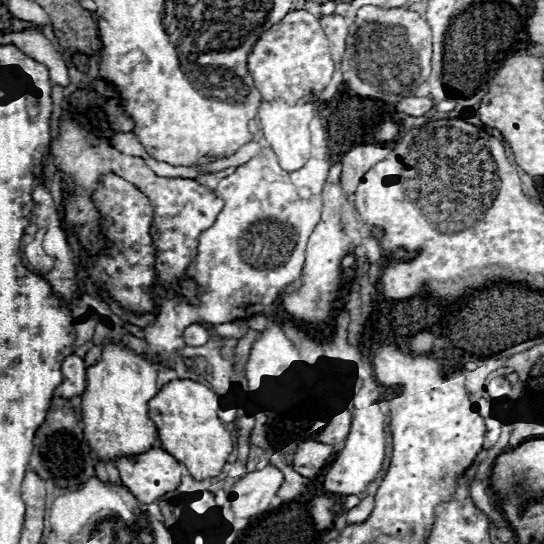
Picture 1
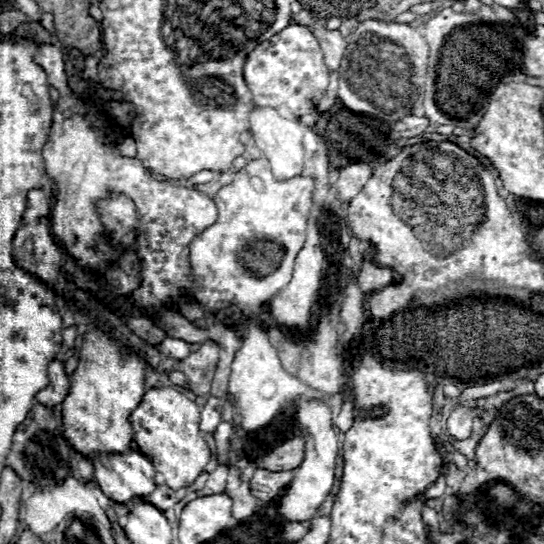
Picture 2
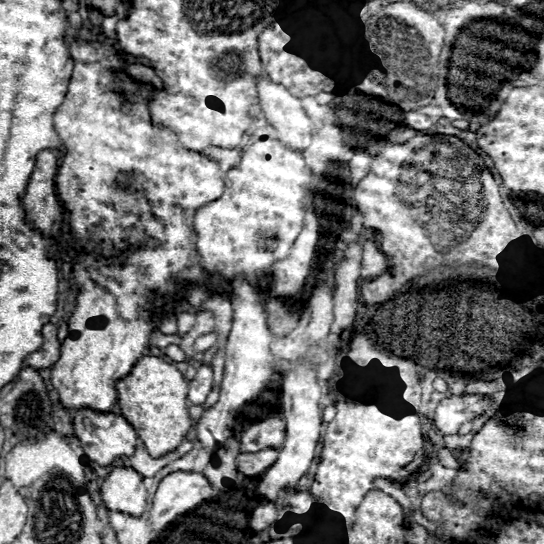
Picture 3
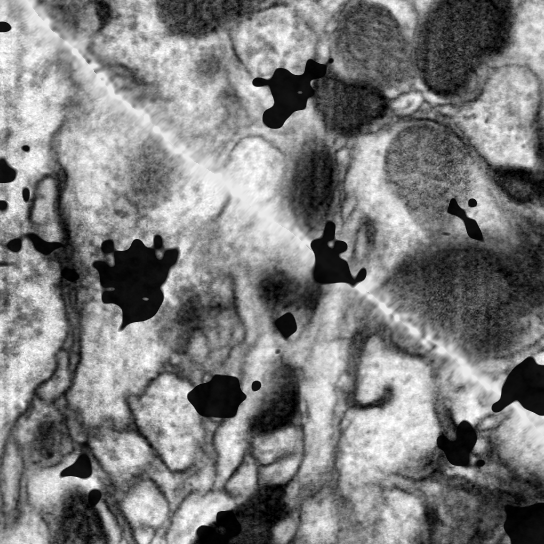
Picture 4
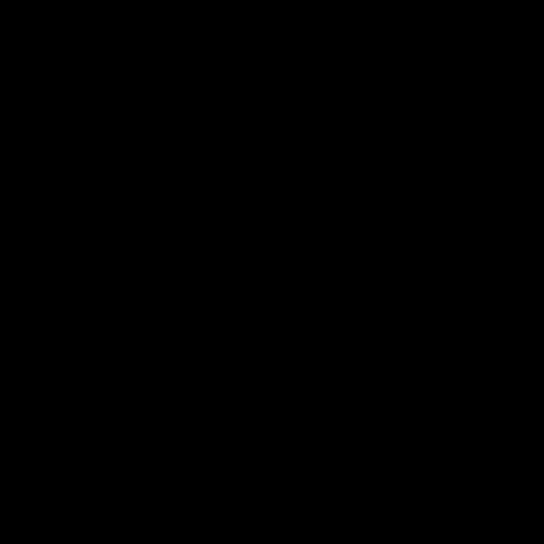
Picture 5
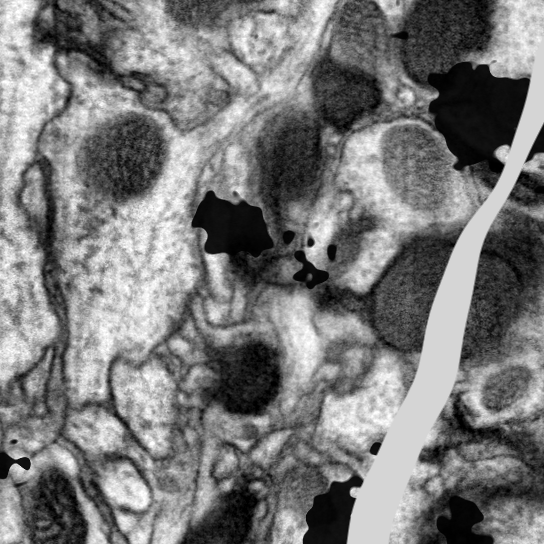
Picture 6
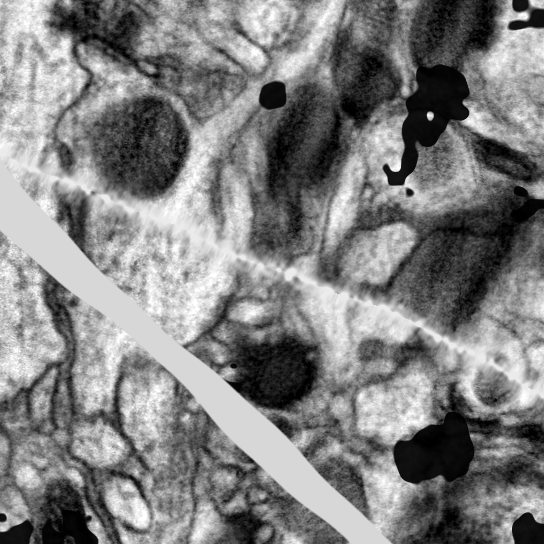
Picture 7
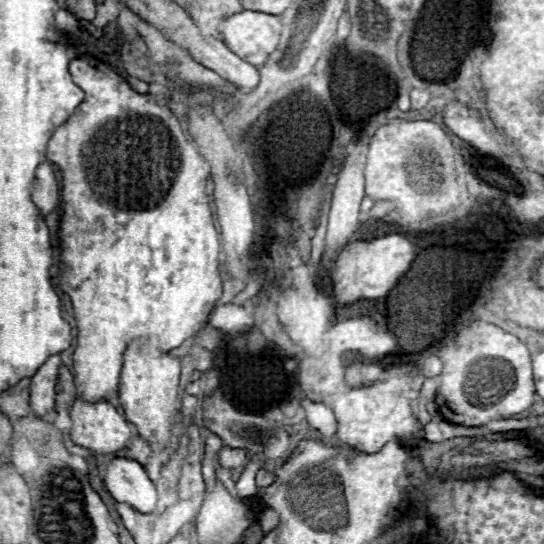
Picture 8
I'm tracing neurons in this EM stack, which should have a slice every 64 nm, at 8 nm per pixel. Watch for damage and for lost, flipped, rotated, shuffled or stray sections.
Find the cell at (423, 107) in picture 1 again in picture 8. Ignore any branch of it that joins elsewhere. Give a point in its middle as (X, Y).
(420, 98)

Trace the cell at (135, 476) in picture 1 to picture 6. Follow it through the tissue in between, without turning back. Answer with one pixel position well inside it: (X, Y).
(99, 434)

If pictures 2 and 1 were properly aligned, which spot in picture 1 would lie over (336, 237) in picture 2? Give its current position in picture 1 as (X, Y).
(345, 219)

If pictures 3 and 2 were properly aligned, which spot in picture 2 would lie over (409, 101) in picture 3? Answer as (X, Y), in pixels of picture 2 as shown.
(396, 110)

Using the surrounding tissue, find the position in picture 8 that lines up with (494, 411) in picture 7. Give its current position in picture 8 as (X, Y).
(480, 414)

